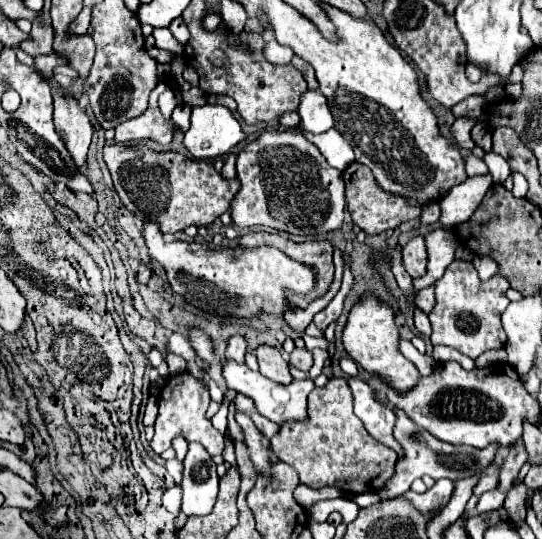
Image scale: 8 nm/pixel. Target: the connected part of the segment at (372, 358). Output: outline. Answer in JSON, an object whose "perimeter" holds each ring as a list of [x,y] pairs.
{"perimeter":[[[364,292],[358,298],[358,302],[352,306],[352,310],[348,314],[346,328],[342,332],[342,342],[344,342],[346,352],[366,372],[384,380],[386,384],[390,384],[400,394],[410,392],[422,378],[418,368],[408,358],[404,358],[402,352],[398,350],[400,332],[398,332],[398,326],[394,322],[394,308],[390,304],[382,302],[374,292]]]}

